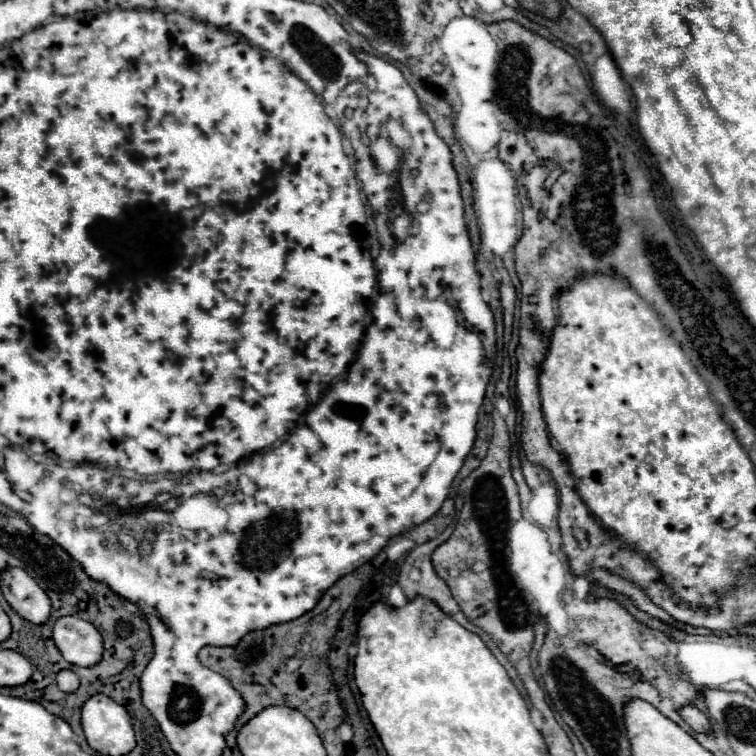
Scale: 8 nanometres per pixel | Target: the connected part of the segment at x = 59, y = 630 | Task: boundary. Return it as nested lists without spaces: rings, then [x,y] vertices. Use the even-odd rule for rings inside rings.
[[[74,615],[56,619],[52,639],[64,659],[78,667],[92,667],[102,659],[102,635],[98,629]]]

